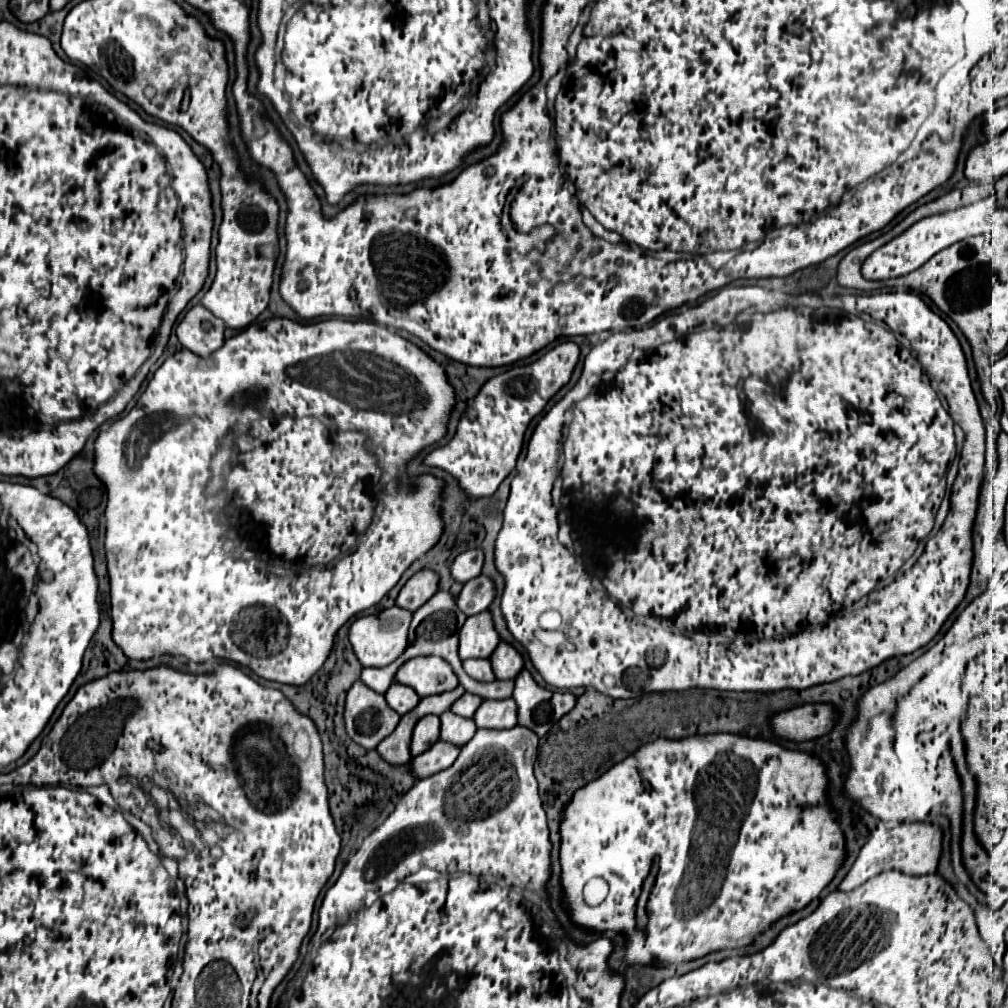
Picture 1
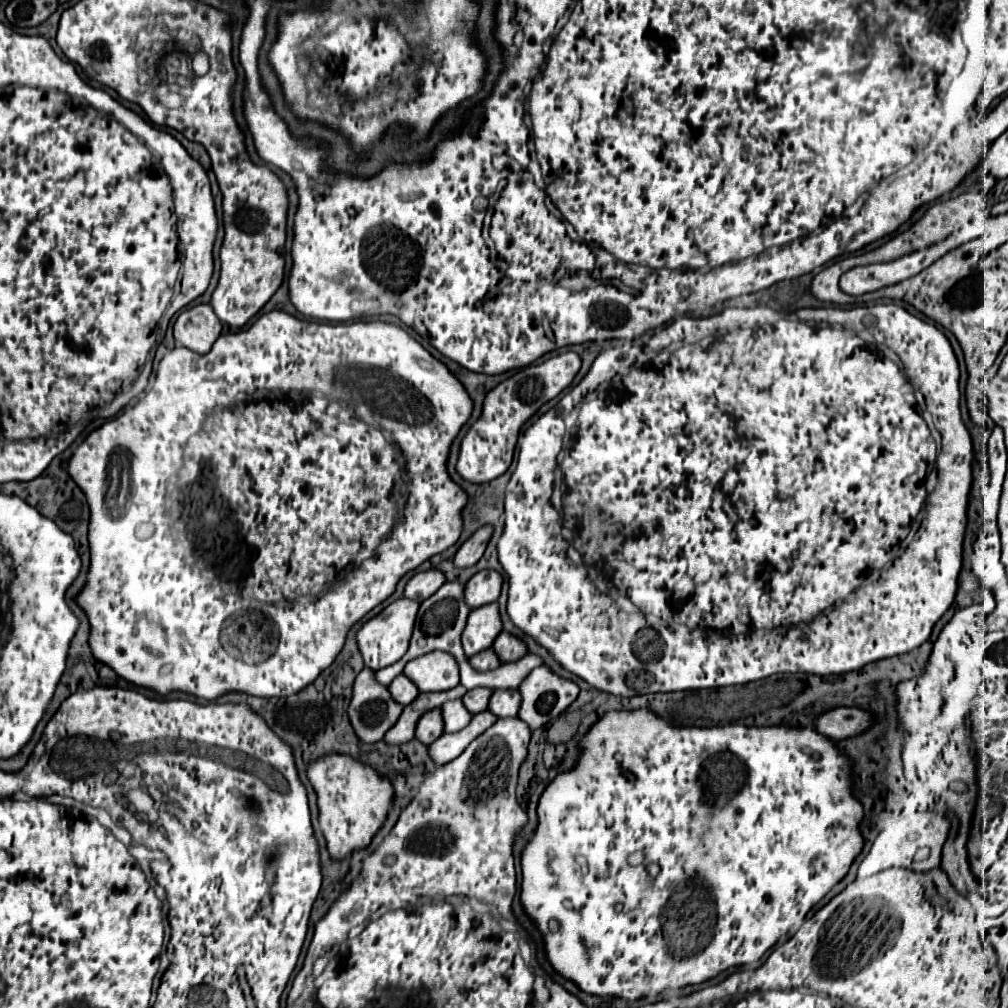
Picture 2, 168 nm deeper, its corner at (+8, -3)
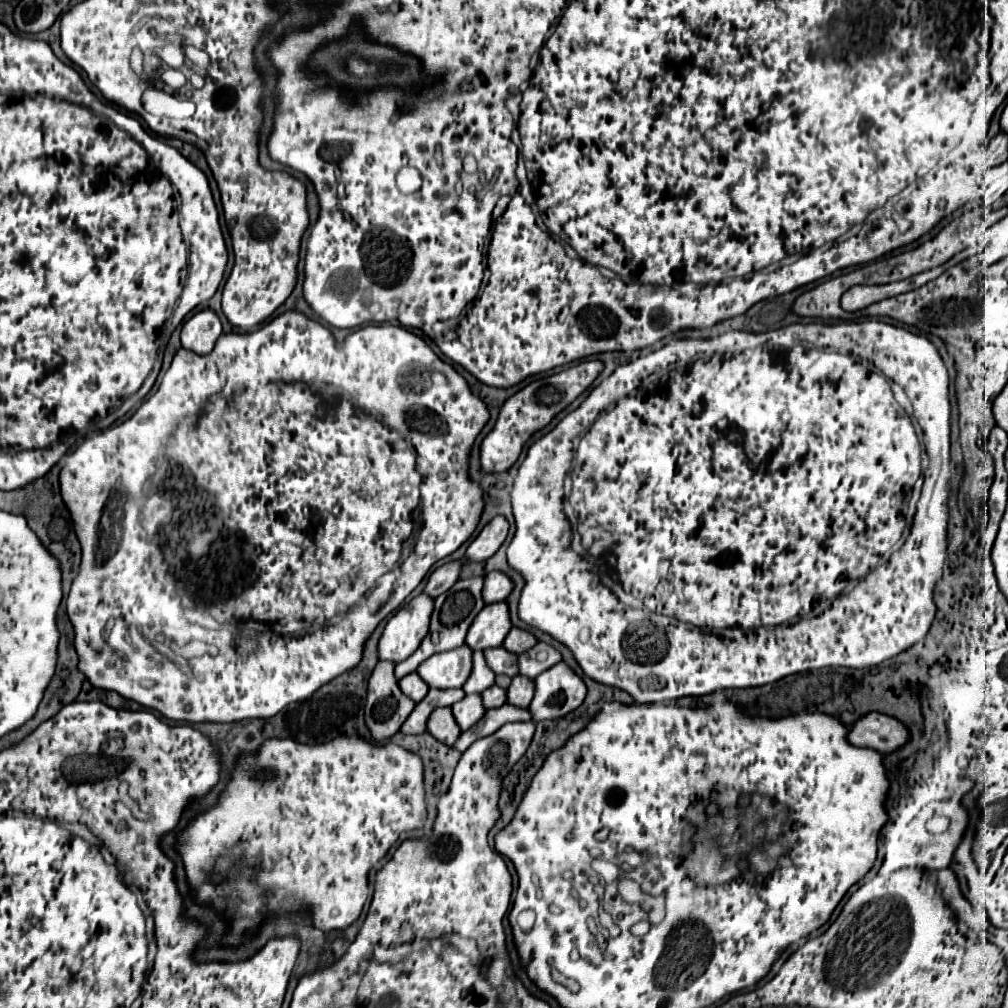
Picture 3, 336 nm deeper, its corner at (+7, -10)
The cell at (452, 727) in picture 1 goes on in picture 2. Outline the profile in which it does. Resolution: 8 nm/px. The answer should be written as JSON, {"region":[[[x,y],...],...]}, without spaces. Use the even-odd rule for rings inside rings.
{"region":[[[456,699],[442,705],[442,719],[444,719],[444,733],[456,733],[470,723],[472,715],[466,711],[466,707],[462,707],[462,701]]]}

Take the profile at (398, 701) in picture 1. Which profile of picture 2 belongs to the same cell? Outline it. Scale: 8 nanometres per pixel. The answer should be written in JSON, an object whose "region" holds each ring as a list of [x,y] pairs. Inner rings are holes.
{"region":[[[398,675],[398,677],[390,683],[388,691],[390,691],[392,699],[394,699],[398,705],[402,705],[402,707],[410,705],[410,703],[414,701],[414,697],[418,695],[418,689],[416,689],[416,687],[410,683],[410,679],[406,679],[404,675]]]}

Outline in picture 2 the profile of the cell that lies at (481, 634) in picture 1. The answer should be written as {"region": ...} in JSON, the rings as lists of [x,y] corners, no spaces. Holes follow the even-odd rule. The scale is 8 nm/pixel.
{"region":[[[496,603],[470,611],[468,623],[462,631],[462,647],[466,657],[472,657],[484,649],[490,649],[500,631],[502,631],[502,621],[500,621]]]}

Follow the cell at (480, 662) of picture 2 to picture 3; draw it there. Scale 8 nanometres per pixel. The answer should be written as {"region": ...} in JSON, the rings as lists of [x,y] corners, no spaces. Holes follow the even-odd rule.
{"region":[[[499,646],[499,648],[487,648],[487,650],[485,650],[485,658],[487,658],[489,668],[491,668],[495,674],[507,674],[509,678],[513,678],[513,676],[519,674],[517,654],[505,650],[503,646]]]}

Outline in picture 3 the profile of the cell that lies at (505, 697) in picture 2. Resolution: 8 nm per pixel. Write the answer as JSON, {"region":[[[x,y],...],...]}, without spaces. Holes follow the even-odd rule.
{"region":[[[517,674],[511,680],[511,686],[507,690],[507,702],[515,704],[519,708],[529,708],[533,694],[535,694],[535,682],[533,682],[533,678]]]}

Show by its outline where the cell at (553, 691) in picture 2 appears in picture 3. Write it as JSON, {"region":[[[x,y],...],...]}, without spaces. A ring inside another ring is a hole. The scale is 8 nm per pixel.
{"region":[[[559,662],[535,678],[535,698],[529,706],[533,722],[563,718],[585,700],[585,682],[565,664]]]}

